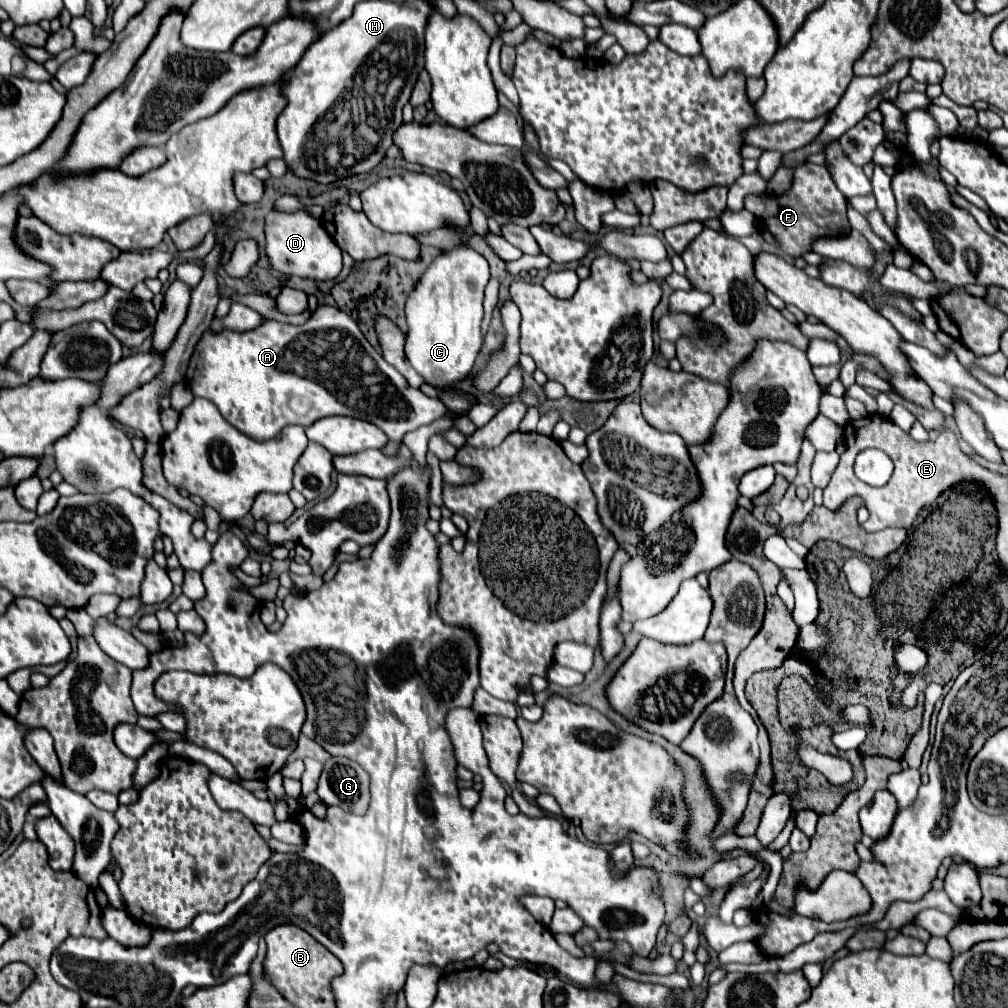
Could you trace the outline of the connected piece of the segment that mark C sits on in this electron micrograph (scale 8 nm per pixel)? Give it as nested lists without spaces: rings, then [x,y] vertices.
[[[469,245],[439,255],[409,295],[405,315],[409,321],[405,355],[413,369],[433,387],[455,385],[471,375],[481,349],[483,291],[489,281],[489,263]]]

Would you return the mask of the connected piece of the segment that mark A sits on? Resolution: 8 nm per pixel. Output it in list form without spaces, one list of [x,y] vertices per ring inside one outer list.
[[[319,305],[307,323],[295,327],[267,321],[257,329],[243,333],[231,329],[213,333],[213,329],[207,329],[199,339],[199,345],[195,345],[185,383],[195,397],[215,403],[227,423],[259,441],[275,437],[287,425],[307,427],[321,417],[347,415],[377,425],[391,441],[401,443],[403,435],[409,431],[443,417],[459,417],[459,413],[451,411],[439,397],[427,397],[421,389],[409,387],[405,377],[369,345],[357,323],[345,311],[331,305]]]

